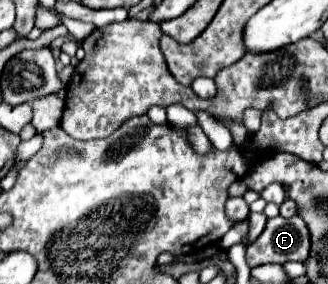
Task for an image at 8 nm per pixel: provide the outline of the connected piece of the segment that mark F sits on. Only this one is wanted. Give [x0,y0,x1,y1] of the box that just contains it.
[246,215,310,267]

